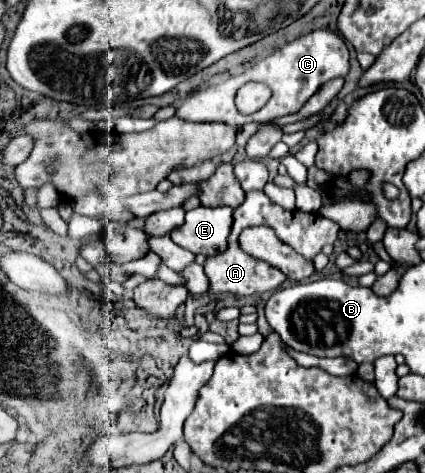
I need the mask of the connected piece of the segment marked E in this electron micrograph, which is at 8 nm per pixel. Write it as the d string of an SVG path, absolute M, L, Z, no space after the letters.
M198 206L186 212L184 224L174 228L170 236L178 246L194 254L216 256L222 250L226 250L230 224L232 224L232 208Z

